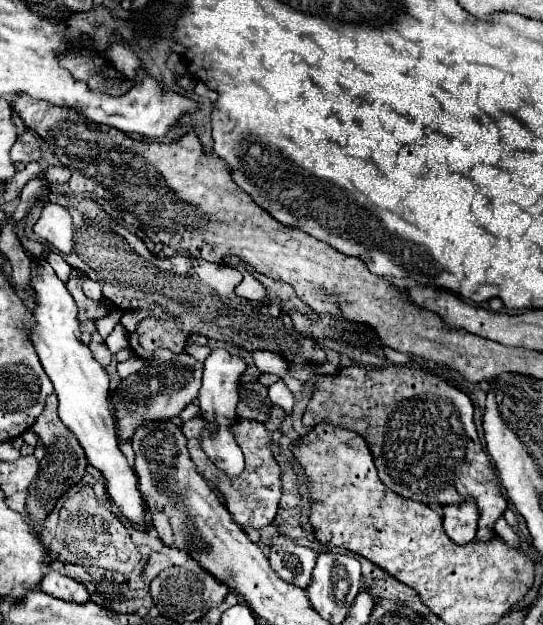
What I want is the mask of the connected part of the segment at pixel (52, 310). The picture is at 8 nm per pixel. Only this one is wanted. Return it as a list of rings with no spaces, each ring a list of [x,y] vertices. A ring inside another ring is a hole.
[[[33,260],[33,292],[37,300],[37,308],[33,312],[37,324],[33,326],[33,344],[37,348],[39,360],[55,386],[55,394],[59,398],[59,418],[61,422],[75,434],[81,448],[85,450],[87,462],[97,468],[105,482],[107,492],[117,506],[119,514],[135,524],[151,528],[147,520],[147,502],[139,490],[139,476],[129,466],[125,454],[117,444],[115,418],[109,408],[109,374],[107,370],[93,358],[89,346],[81,340],[77,306],[67,290],[67,284],[57,278],[55,270],[47,264],[47,260]]]

